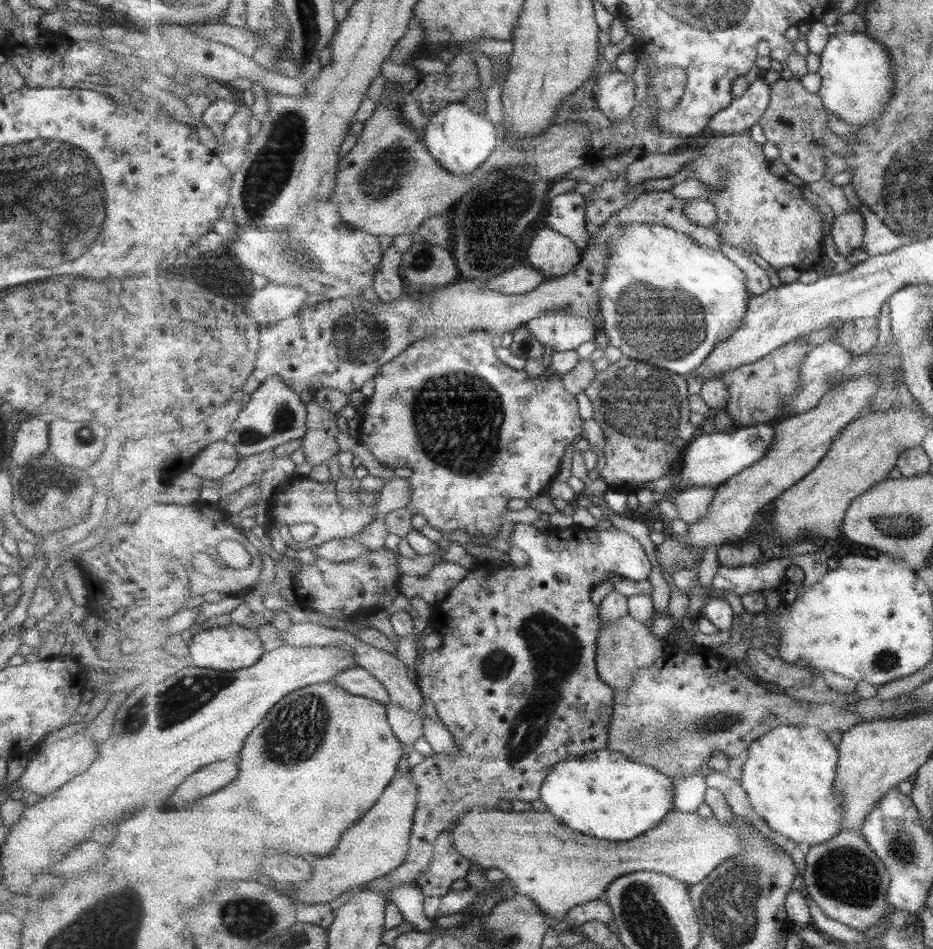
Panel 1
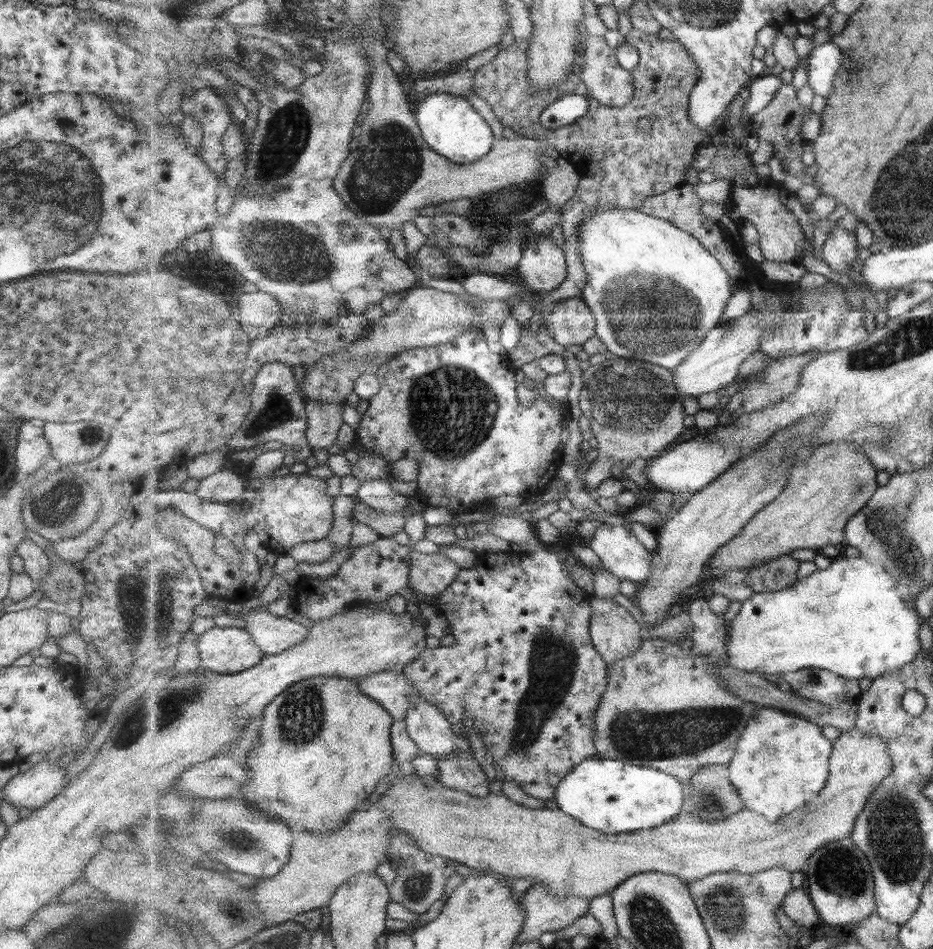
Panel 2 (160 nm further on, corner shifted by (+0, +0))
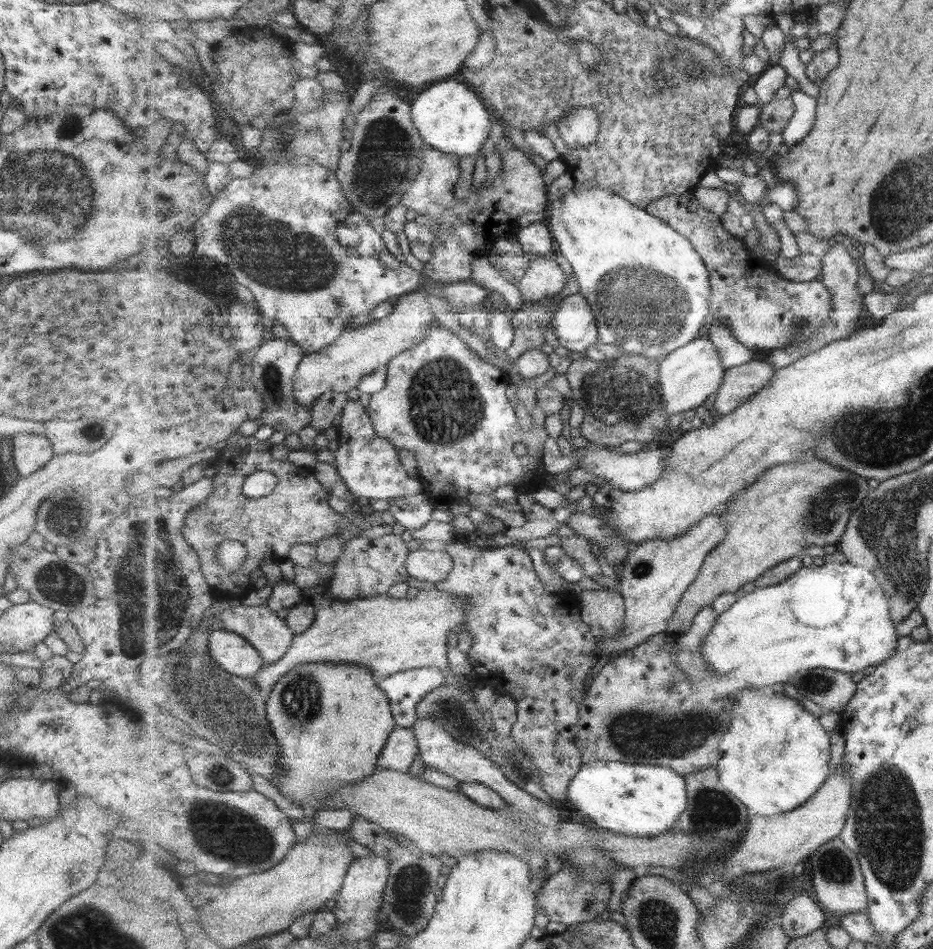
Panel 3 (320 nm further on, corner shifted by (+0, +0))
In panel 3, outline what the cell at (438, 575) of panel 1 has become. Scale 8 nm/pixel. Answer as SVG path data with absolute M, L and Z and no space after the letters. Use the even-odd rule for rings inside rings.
M418 548L408 554L406 569L411 577L425 582L445 580L454 567L454 560L448 551L431 551Z

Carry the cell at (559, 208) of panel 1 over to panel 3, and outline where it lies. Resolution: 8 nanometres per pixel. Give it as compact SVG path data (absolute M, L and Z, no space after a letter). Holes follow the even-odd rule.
M546 220L523 227L519 231L518 242L522 250L531 257L552 257L555 252L556 243Z

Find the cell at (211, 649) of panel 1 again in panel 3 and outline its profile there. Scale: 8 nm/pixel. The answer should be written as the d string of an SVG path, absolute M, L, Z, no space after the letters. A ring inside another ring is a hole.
M213 629L208 647L213 660L238 677L253 680L265 667L256 647L236 632Z

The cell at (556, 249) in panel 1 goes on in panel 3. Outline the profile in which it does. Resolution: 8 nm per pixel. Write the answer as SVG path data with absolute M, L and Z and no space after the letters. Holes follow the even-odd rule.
M531 257L529 270L520 280L518 287L523 293L524 304L541 302L559 294L568 283L568 276L555 262L555 257Z

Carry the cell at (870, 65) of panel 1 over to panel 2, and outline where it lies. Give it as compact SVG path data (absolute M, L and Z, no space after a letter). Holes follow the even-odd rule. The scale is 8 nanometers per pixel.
M832 40L816 46L807 56L807 75L810 87L826 99L834 89L835 77L840 75L844 54L841 47Z

